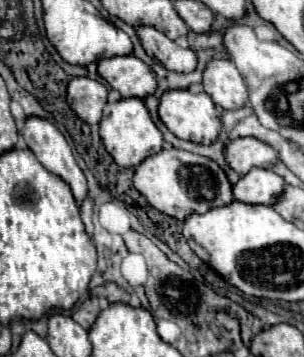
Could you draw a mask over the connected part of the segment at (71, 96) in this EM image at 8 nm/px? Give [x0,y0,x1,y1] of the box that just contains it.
[67,78,107,124]

